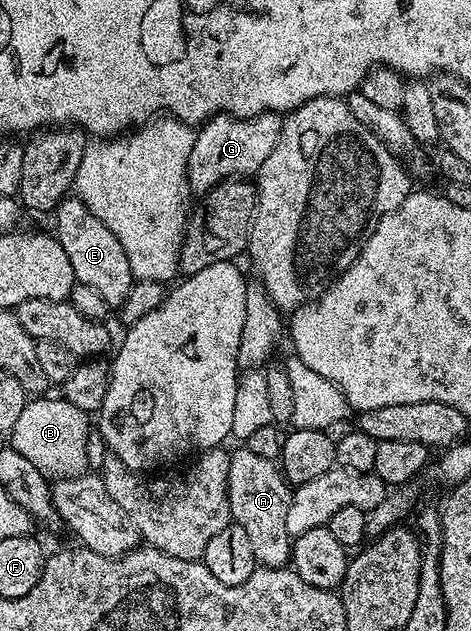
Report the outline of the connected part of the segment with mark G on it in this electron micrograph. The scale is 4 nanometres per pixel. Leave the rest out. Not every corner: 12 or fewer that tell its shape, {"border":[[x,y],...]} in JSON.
{"border":[[217,114],[188,156],[204,195],[254,176],[281,134],[280,114]]}

